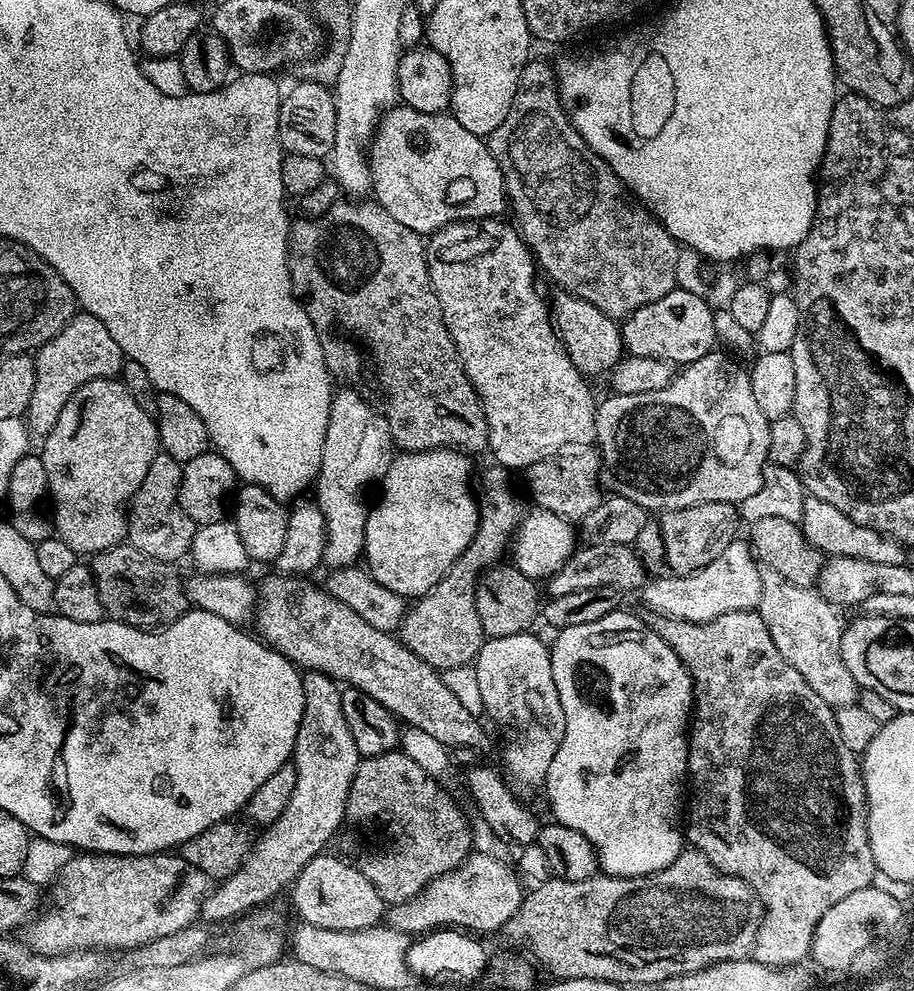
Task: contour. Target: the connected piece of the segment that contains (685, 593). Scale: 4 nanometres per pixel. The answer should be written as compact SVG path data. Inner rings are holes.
M740 538L733 540L732 544L726 546L726 550L722 550L722 554L718 554L718 558L714 558L714 562L710 562L702 570L692 572L689 576L673 578L671 575L664 574L661 575L664 576L661 580L649 579L642 589L645 606L650 611L656 612L652 614L655 614L657 617L685 620L695 624L705 624L722 614L730 614L734 610L750 612L759 609L762 590L764 589L762 568L754 555L753 549L745 541L744 545L742 540Z

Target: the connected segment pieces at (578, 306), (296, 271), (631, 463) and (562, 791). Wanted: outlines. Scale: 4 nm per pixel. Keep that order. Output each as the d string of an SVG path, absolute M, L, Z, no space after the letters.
M560 290L555 294L556 297L551 297L550 308L564 348L570 354L570 360L586 378L607 377L626 352L621 325L611 316L602 314L602 310L590 306L588 302L579 300L569 292Z
M337 202L324 216L302 219L304 221L301 222L300 228L293 227L288 238L288 265L292 279L292 293L306 310L314 330L318 334L318 342L324 351L325 360L328 361L329 373L337 381L345 380L348 383L345 385L348 386L360 386L356 384L364 383L370 391L377 392L384 399L382 411L385 418L388 419L392 442L397 449L405 452L424 452L427 448L462 446L463 451L468 454L485 451L488 448L488 419L484 413L484 407L480 405L478 394L458 358L454 338L450 338L450 330L446 330L440 303L434 294L434 286L430 282L426 244L421 233L402 226L402 222L398 222L398 218L390 218L390 214L386 214L386 210L375 202L348 203L352 204Z
M713 350L707 352L702 358L687 365L677 375L672 384L662 390L654 390L646 394L622 394L621 396L609 395L609 400L601 399L596 410L596 439L595 443L600 444L599 451L602 453L602 460L605 465L612 464L612 480L616 483L615 491L621 496L638 502L638 506L647 508L649 513L659 514L670 510L682 510L686 506L696 506L702 502L726 502L727 504L739 505L750 494L758 494L758 486L762 486L764 470L769 463L768 451L770 450L771 423L762 414L758 401L754 398L752 389L752 378L747 367L732 368L732 360L727 351Z
M623 610L606 614L606 618L594 618L594 622L582 622L582 626L559 629L550 651L554 686L558 686L558 698L562 698L562 714L566 714L566 734L562 734L562 746L558 746L558 754L554 754L554 762L550 762L548 779L542 785L543 791L548 791L548 804L552 807L551 819L570 830L576 830L588 839L595 851L601 873L629 878L653 876L654 873L670 866L682 850L680 799L686 796L686 781L689 779L688 741L690 717L694 712L690 674L678 658L678 654L674 654L674 650L653 628L647 623L643 624L634 613Z

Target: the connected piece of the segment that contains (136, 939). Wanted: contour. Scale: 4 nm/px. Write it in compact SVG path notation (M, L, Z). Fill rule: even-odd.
M73 854L70 862L62 866L58 882L53 883L51 888L52 900L60 908L48 908L44 913L41 911L26 928L26 947L29 952L37 952L39 956L61 956L67 952L87 952L101 950L100 948L129 950L140 944L150 943L151 940L175 934L200 920L200 907L205 907L205 900L213 891L214 881L197 868L189 868L178 854Z

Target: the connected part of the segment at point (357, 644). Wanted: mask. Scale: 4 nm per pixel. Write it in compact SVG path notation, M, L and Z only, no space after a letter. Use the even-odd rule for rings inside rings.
M287 574L271 575L261 582L260 590L258 586L254 607L255 631L269 648L281 652L287 660L291 660L301 669L324 672L337 682L347 682L351 687L370 694L370 698L382 702L382 706L386 706L386 710L390 710L397 719L420 728L428 737L446 745L446 748L468 746L477 748L480 752L489 748L490 740L480 724L481 721L458 701L439 671L413 654L393 633L380 632L370 626L350 606L332 596L321 585L319 588L318 585L311 584L308 578Z

